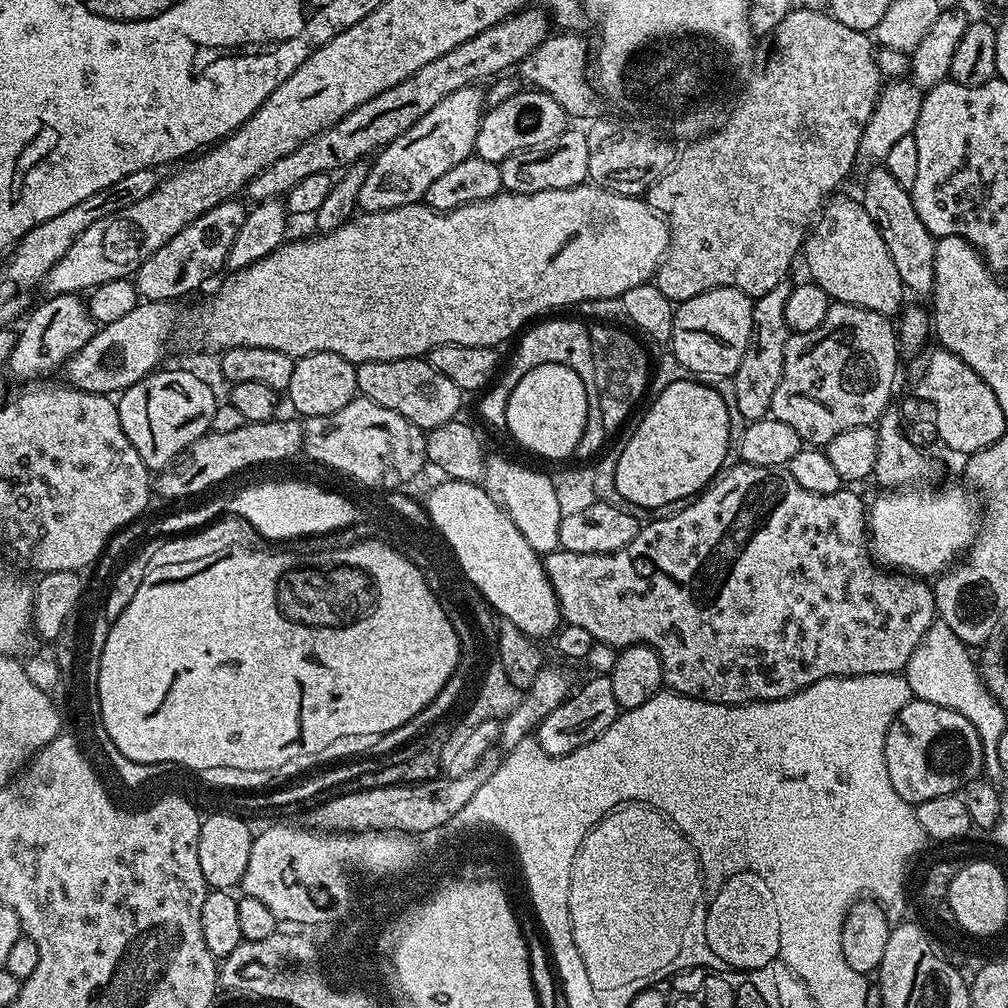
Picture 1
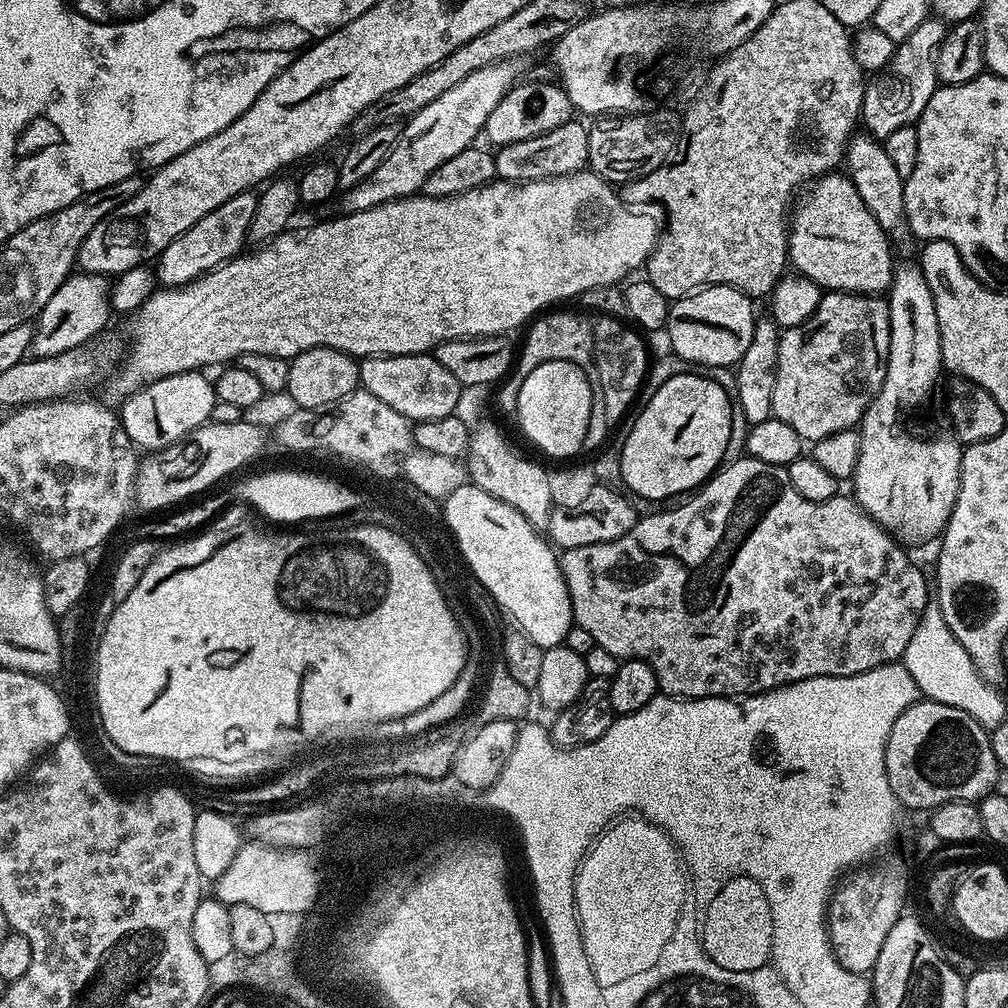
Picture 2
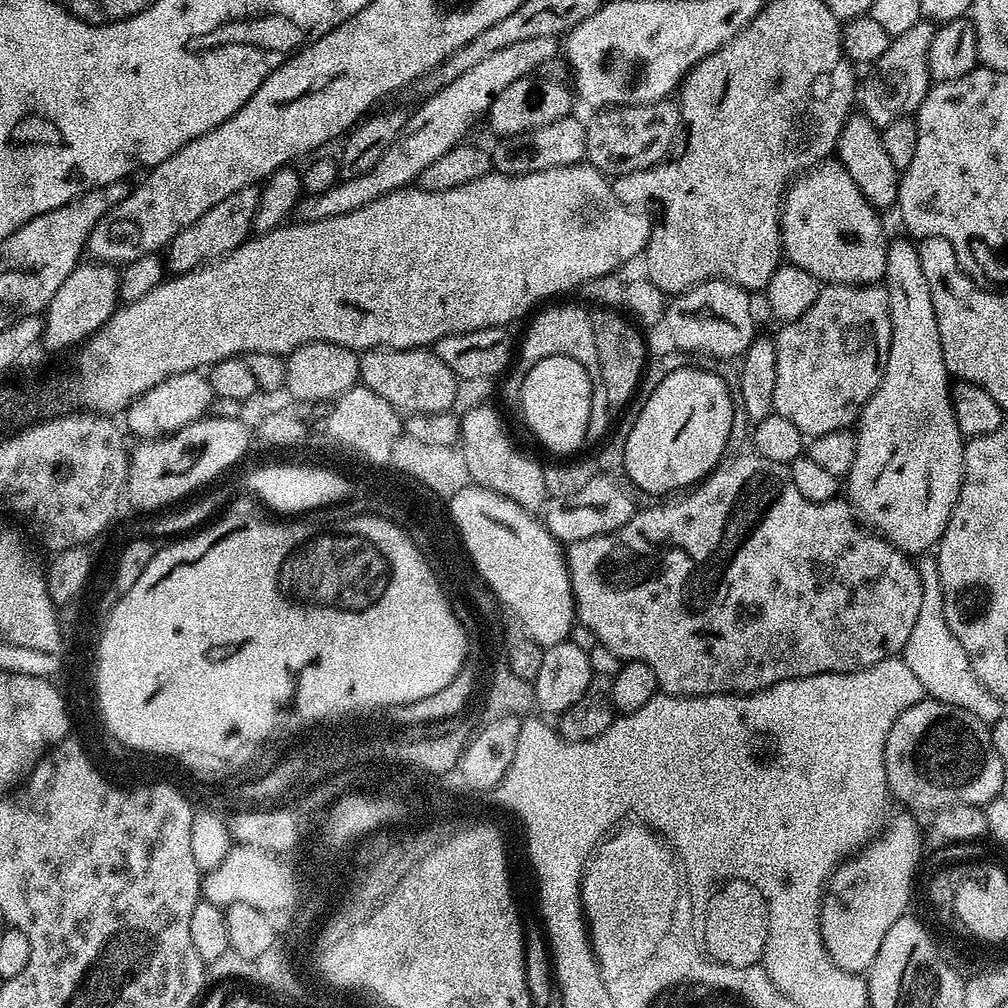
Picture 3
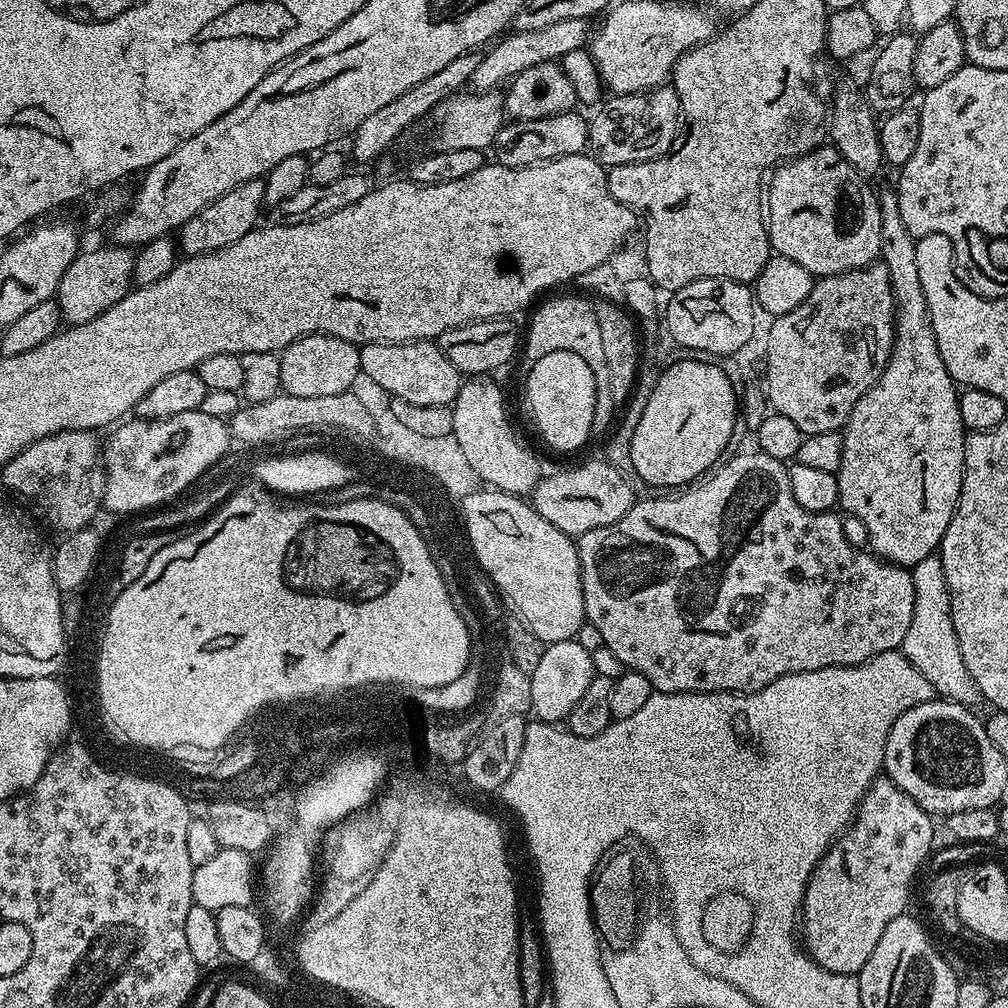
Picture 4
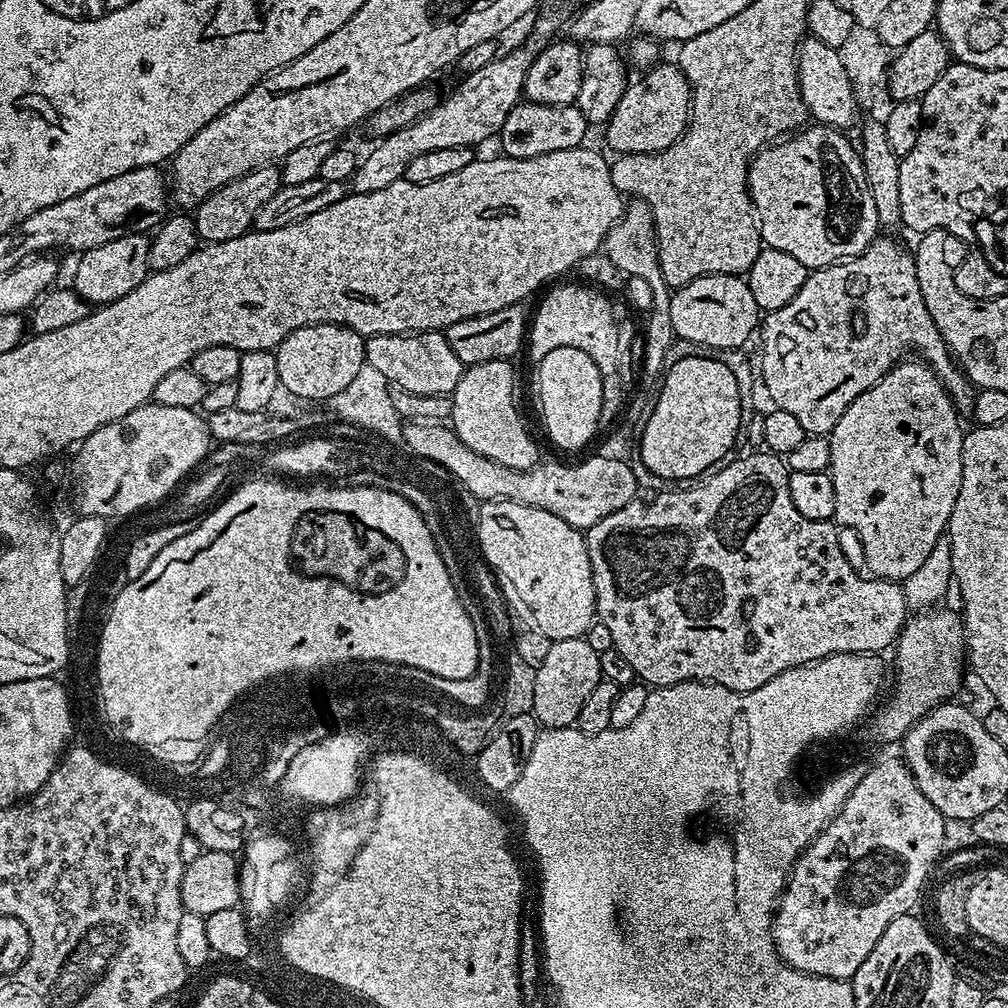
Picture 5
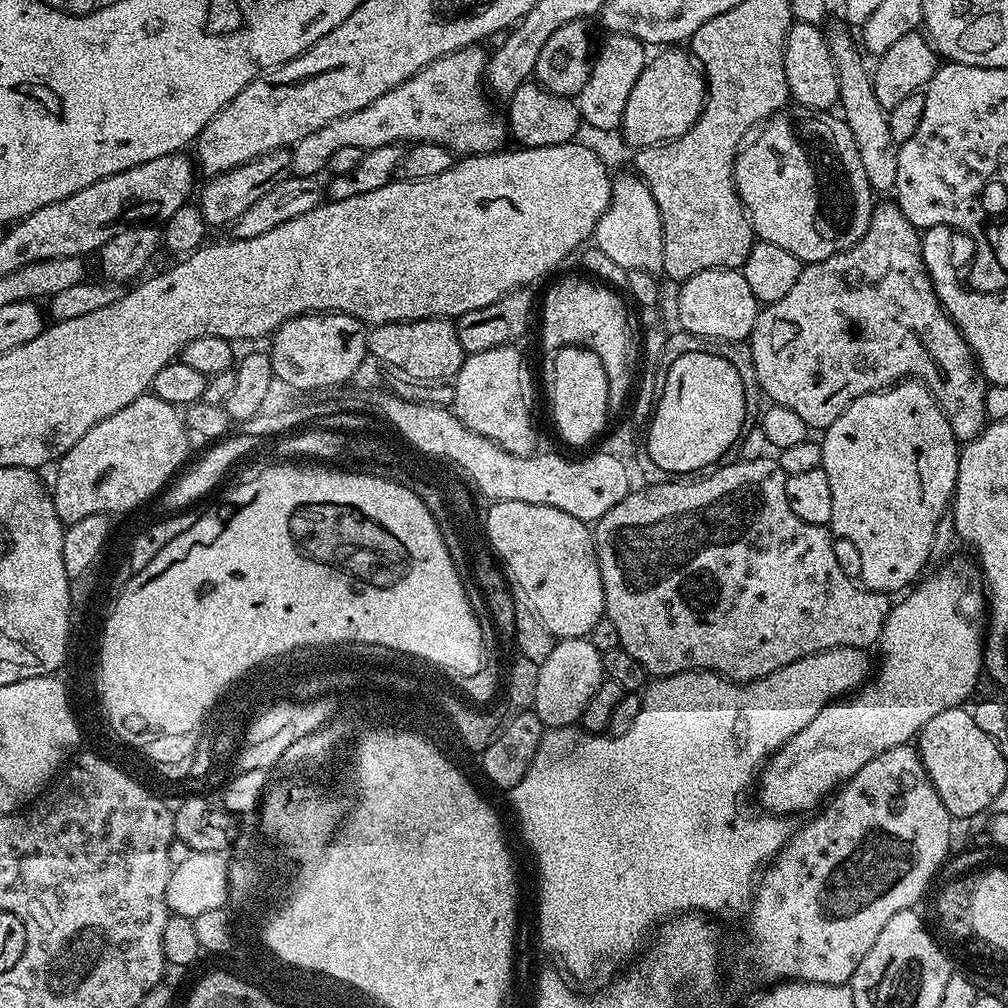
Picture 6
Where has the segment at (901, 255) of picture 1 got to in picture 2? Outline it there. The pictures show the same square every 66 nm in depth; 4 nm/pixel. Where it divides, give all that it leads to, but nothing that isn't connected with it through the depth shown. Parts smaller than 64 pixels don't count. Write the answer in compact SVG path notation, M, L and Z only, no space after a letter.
M867 134L853 135L846 145L846 168L847 164L846 175L854 182L858 194L862 194L862 202L866 202L866 210L874 214L878 226L882 226L882 230L889 234L902 231L894 236L895 247L908 248L914 244L912 233L905 230L904 181L906 178L898 174L898 169L890 162L883 143Z

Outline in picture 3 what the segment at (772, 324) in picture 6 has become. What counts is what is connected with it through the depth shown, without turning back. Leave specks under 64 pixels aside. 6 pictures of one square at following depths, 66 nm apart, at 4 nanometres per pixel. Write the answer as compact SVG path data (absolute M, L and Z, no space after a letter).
M879 283L874 284L830 284L821 287L818 298L814 298L814 306L802 314L802 318L789 320L783 325L780 333L775 333L776 342L776 373L774 374L774 412L775 415L794 422L798 430L804 433L805 437L811 438L830 434L830 430L839 428L851 429L855 425L865 402L874 394L878 382L884 373L884 363L888 360L890 350L890 338L892 327L890 326L890 314L888 313L888 289Z

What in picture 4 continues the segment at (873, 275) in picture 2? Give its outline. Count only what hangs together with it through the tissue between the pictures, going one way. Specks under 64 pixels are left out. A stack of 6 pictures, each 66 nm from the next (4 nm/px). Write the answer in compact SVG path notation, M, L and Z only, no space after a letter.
M821 146L805 156L783 161L771 169L769 176L772 177L766 180L766 223L768 243L775 255L790 258L790 262L798 262L798 266L806 266L816 278L866 268L879 257L882 214L877 193L872 193L868 185L871 183L842 158L837 148Z

